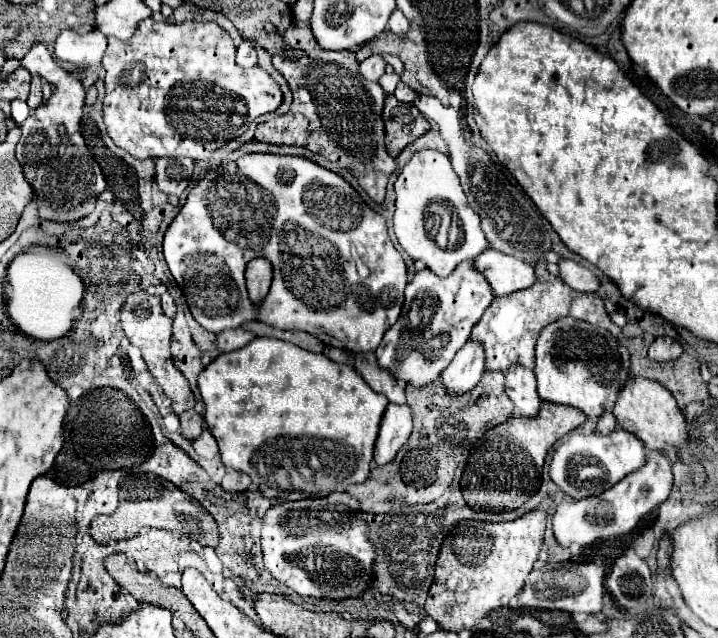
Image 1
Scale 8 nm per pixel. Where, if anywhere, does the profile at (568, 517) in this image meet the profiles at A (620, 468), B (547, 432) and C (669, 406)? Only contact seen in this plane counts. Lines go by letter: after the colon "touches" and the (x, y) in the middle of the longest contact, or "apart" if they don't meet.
A: touches (618, 480)
B: apart
C: touches (656, 450)

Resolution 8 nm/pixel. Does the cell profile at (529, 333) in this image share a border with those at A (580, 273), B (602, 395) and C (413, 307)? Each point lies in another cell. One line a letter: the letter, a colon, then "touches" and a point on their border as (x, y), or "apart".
A: touches (574, 288)
B: touches (555, 321)
C: touches (480, 318)

